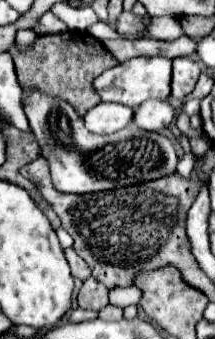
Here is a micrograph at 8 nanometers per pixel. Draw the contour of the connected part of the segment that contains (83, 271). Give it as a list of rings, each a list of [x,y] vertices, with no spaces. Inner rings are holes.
[[[67,248],[67,250],[65,250],[65,258],[67,258],[67,262],[69,262],[69,266],[71,266],[71,274],[73,274],[75,278],[87,280],[87,278],[91,276],[91,268],[87,266],[87,262],[85,262],[73,248]]]

